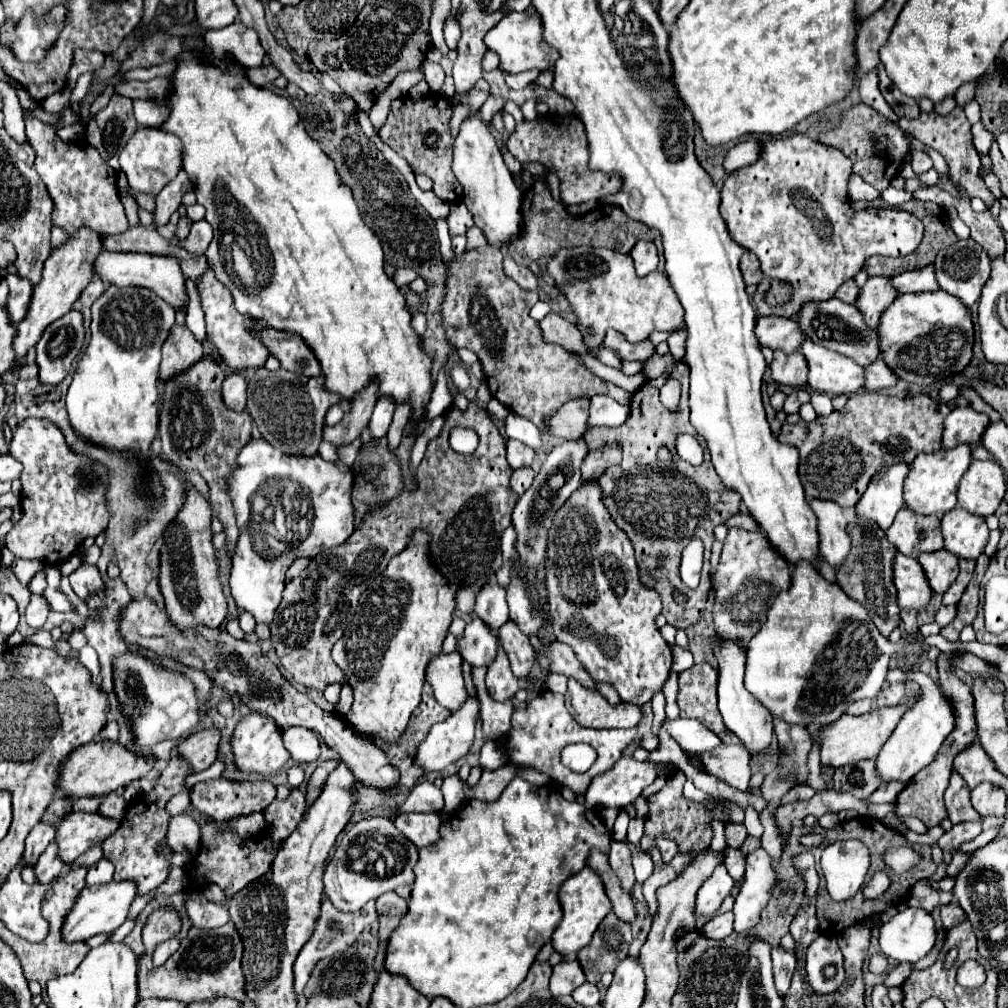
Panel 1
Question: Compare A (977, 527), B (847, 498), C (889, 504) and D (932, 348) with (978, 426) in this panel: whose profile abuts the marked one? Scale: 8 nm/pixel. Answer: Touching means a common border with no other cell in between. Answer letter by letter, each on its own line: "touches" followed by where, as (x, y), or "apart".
A: apart
B: touches (943, 426)
C: apart
D: apart

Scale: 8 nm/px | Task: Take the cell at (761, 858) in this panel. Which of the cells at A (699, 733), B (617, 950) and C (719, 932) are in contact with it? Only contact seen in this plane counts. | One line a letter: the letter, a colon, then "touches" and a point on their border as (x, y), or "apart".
A: apart
B: apart
C: touches (733, 920)

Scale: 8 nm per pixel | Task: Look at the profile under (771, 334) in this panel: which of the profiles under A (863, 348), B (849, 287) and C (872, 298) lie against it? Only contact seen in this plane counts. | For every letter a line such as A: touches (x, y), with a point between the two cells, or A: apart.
A: touches (801, 327)
B: apart
C: apart

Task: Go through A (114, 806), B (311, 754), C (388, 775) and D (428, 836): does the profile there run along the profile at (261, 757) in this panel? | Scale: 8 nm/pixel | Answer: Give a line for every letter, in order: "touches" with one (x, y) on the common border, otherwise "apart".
A: apart
B: touches (283, 744)
C: touches (269, 718)
D: apart

